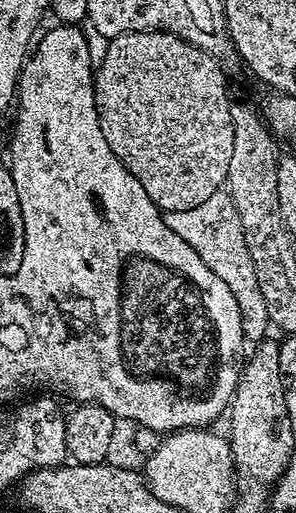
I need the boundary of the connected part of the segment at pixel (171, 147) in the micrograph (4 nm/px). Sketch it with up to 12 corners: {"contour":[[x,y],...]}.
{"contour":[[168,31],[106,44],[95,117],[160,211],[226,184],[220,60]]}

